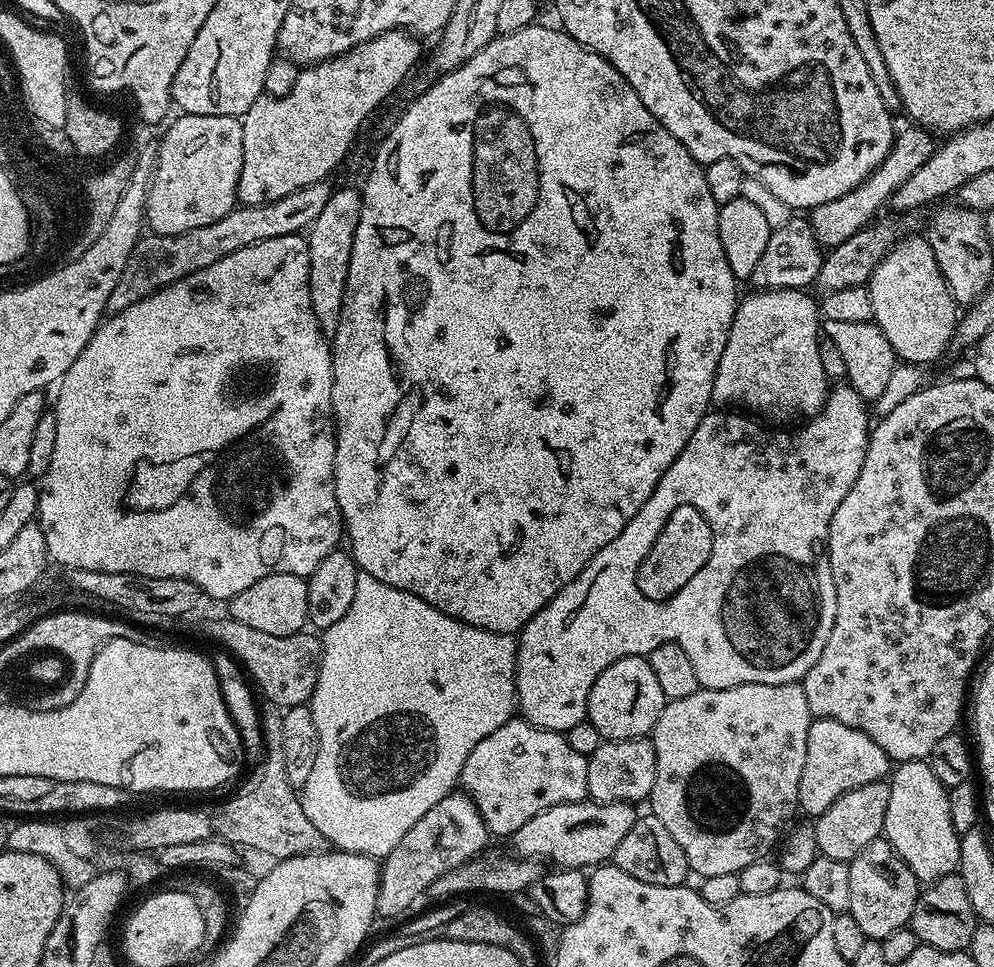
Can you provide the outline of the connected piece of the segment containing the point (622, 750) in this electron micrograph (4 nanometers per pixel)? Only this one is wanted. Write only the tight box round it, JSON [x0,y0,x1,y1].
[586,736,658,805]

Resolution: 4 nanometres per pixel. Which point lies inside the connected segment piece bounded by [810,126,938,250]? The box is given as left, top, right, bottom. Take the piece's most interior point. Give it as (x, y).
(833, 222)

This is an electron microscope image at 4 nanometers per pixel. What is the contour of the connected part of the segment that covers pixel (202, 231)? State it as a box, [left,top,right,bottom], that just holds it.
[108,180,334,312]

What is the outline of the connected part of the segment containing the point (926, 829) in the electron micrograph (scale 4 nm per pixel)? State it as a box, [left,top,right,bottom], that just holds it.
[883,760,961,885]

